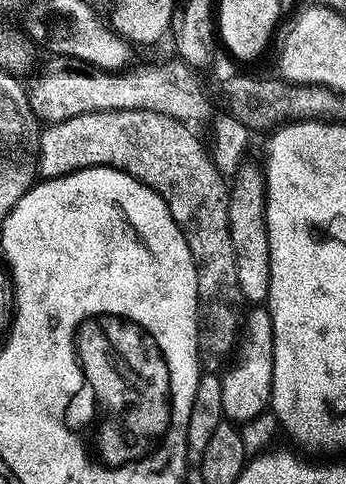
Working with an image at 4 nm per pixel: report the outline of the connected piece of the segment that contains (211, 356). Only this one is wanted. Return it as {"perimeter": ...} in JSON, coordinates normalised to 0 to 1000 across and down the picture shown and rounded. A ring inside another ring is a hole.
{"perimeter":[[[260,229],[243,238],[217,238],[121,264],[107,287],[113,353],[124,370],[168,370],[173,362],[202,362],[208,353],[234,353],[246,345],[335,345],[454,397],[474,393],[471,370],[483,370],[483,430],[494,436],[500,457],[512,457],[526,473],[546,523],[558,523],[558,539],[569,548],[569,605],[581,636],[575,738],[590,760],[621,762],[633,742],[650,740],[665,725],[671,731],[668,698],[679,682],[682,692],[694,682],[708,651],[708,620],[688,585],[685,531],[665,488],[659,372],[624,345],[613,314],[601,306],[595,312],[584,291],[540,262],[549,260],[538,252],[439,229]]]}

